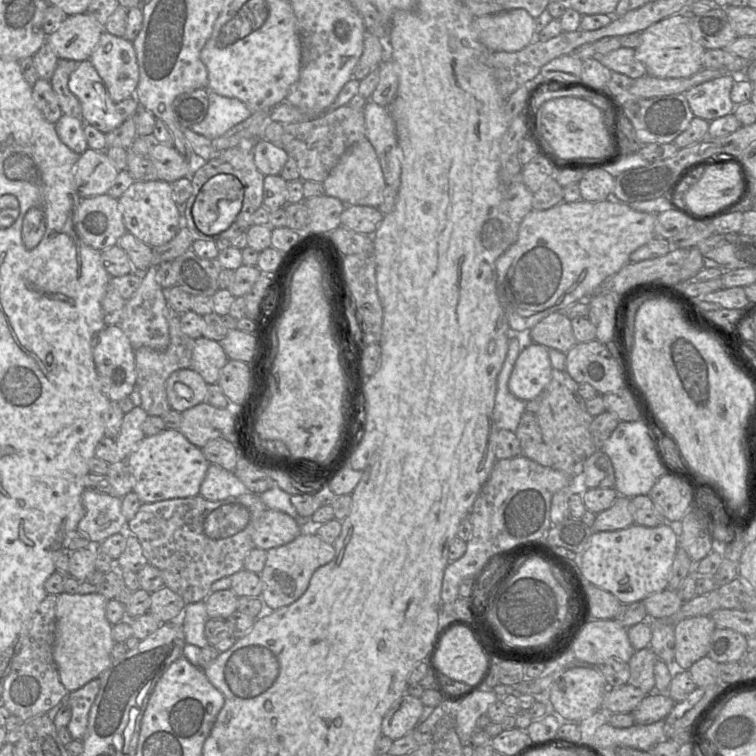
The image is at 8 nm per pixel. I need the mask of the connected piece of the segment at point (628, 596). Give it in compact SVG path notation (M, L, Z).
M666 522L656 527L633 524L621 530L593 532L588 547L581 554L580 574L591 584L613 594L622 604L642 601L667 588L677 550L677 533Z

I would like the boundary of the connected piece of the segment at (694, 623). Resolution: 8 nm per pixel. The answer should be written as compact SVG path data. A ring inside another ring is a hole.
M710 615L686 618L678 621L674 625L674 659L679 669L688 670L696 661L707 656L710 647L710 641L715 630L716 625Z

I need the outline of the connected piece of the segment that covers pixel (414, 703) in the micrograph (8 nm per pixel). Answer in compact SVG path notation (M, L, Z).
M403 695L382 721L381 733L391 740L399 739L416 728L424 709L420 698Z

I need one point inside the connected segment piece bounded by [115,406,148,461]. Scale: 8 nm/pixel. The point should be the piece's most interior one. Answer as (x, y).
(130, 434)

